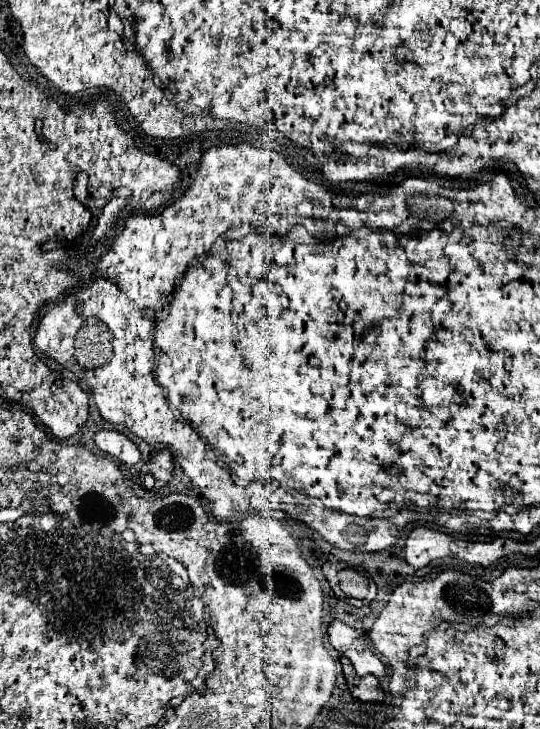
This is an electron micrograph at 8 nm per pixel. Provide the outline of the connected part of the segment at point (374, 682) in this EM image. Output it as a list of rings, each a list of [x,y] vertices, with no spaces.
[[[370,674],[362,678],[352,678],[348,688],[352,696],[362,702],[384,702],[384,690],[380,686],[380,680]]]

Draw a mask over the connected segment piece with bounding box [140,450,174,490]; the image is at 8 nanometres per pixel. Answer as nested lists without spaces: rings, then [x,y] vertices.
[[[162,450],[158,452],[156,456],[150,458],[150,462],[146,462],[142,466],[142,472],[140,476],[146,476],[146,474],[152,474],[154,480],[156,480],[156,488],[164,488],[170,480],[172,480],[172,474],[174,474],[174,464],[172,464],[172,454],[168,450]]]

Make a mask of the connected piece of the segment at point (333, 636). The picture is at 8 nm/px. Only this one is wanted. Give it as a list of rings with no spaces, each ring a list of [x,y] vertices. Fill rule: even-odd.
[[[334,620],[330,626],[328,626],[328,638],[330,638],[330,644],[336,652],[340,652],[344,656],[344,652],[348,652],[348,644],[350,644],[350,636],[354,634],[354,638],[360,638],[360,632],[350,628],[348,624],[340,622],[340,620]]]

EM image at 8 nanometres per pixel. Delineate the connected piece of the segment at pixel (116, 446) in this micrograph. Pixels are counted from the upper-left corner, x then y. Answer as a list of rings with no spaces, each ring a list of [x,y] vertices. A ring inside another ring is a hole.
[[[100,430],[96,436],[94,436],[98,448],[110,456],[114,456],[116,460],[124,462],[124,464],[138,464],[140,462],[140,452],[136,448],[136,444],[126,438],[122,432],[116,432],[116,430]]]

